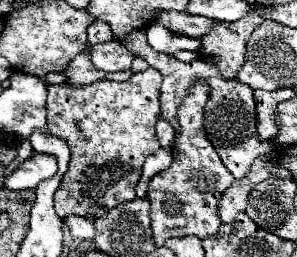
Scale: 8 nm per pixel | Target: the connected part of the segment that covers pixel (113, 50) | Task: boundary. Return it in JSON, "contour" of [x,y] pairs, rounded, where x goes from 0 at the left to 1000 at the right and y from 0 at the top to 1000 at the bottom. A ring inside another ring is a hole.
{"contour":[[[370,160],[370,167],[343,167],[343,175],[316,175],[310,237],[337,276],[384,284],[384,276],[438,268],[451,222],[438,214],[438,198],[424,198],[424,183],[411,183],[411,167]]]}

